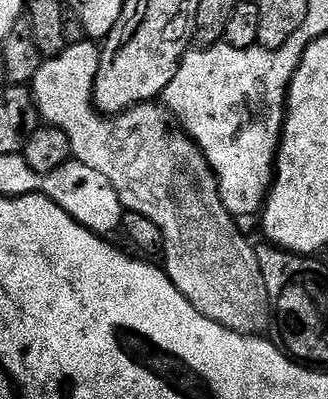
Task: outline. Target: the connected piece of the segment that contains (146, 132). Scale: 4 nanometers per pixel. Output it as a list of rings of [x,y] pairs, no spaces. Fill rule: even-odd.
[[[86,38],[78,45],[65,47],[57,56],[50,56],[41,65],[31,82],[31,91],[42,121],[48,127],[58,128],[67,134],[71,142],[73,159],[83,166],[91,166],[103,174],[115,186],[119,202],[125,212],[143,214],[163,230],[165,251],[163,267],[175,282],[179,294],[199,310],[211,322],[227,326],[244,336],[261,336],[274,319],[273,307],[267,294],[267,282],[263,282],[263,270],[259,270],[257,249],[241,233],[238,221],[223,206],[221,191],[209,159],[202,154],[200,146],[185,135],[184,131],[173,133],[169,129],[170,117],[160,103],[138,104],[119,116],[107,116],[97,111],[93,104],[93,87],[101,65],[101,48],[92,39]]]

